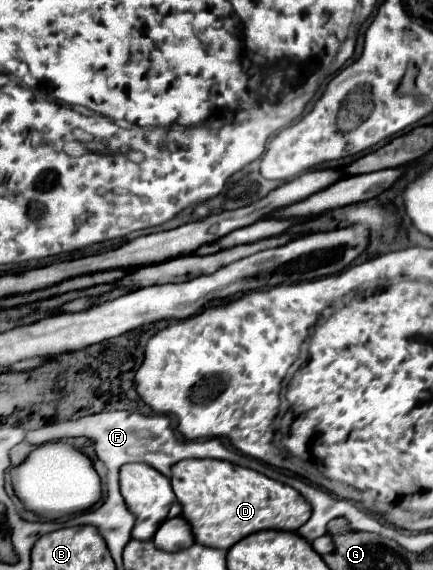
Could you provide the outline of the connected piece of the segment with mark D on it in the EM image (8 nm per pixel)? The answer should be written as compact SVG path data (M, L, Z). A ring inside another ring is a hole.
M180 460L172 468L170 484L178 502L182 504L182 518L190 522L196 542L204 546L212 546L212 548L222 548L222 550L228 550L232 544L236 544L238 540L242 540L244 536L252 532L260 532L260 530L292 530L294 532L310 518L310 512L312 512L310 504L294 488L226 460Z

